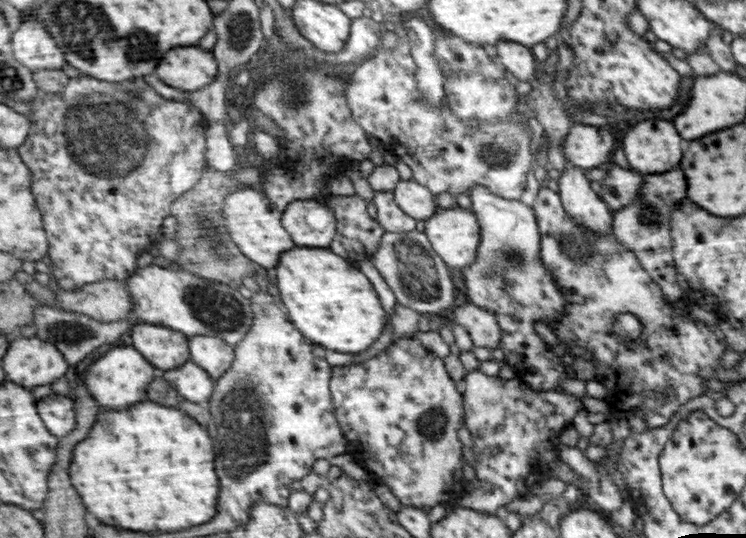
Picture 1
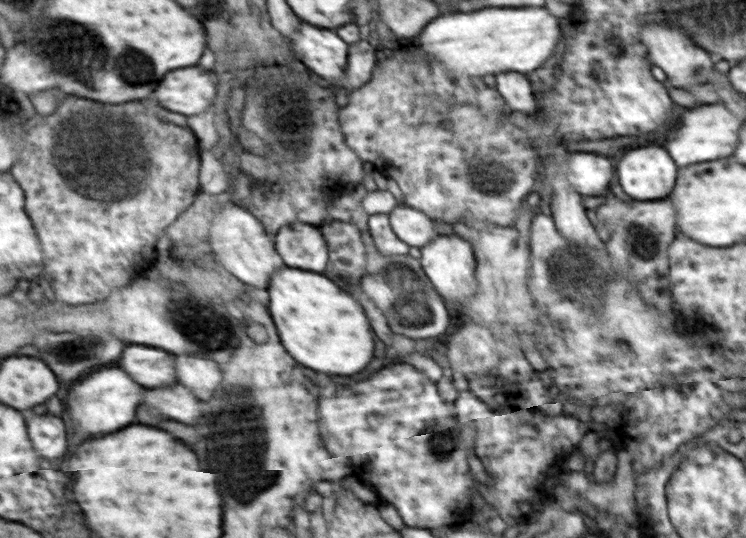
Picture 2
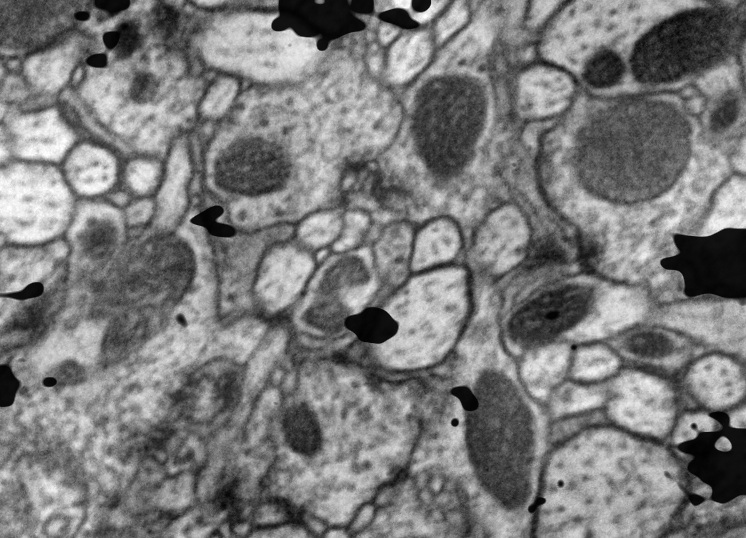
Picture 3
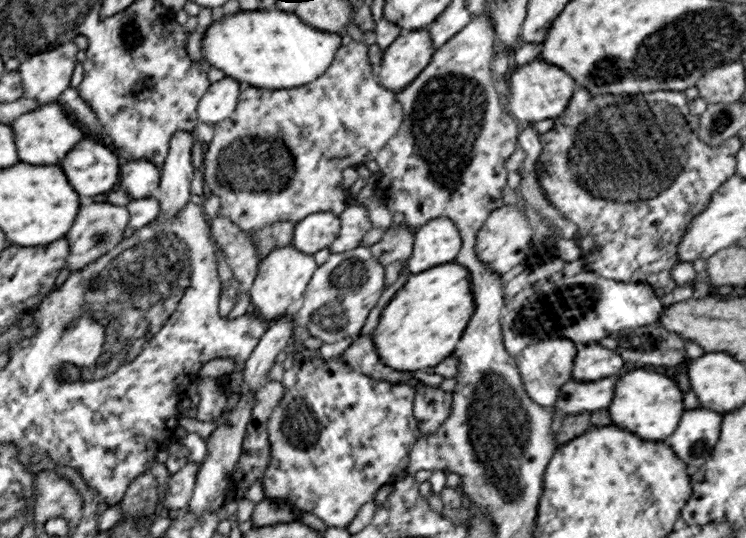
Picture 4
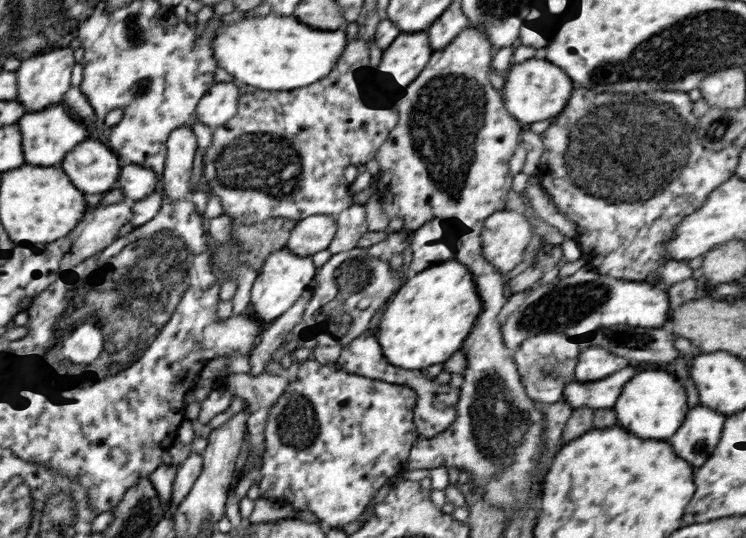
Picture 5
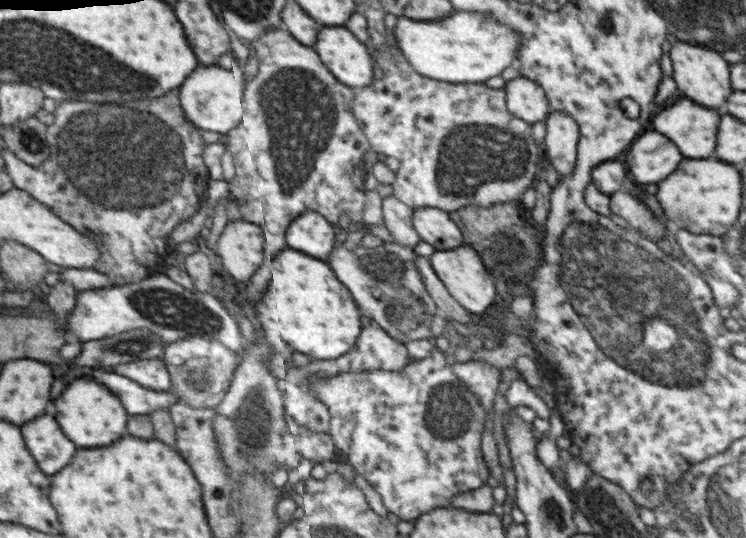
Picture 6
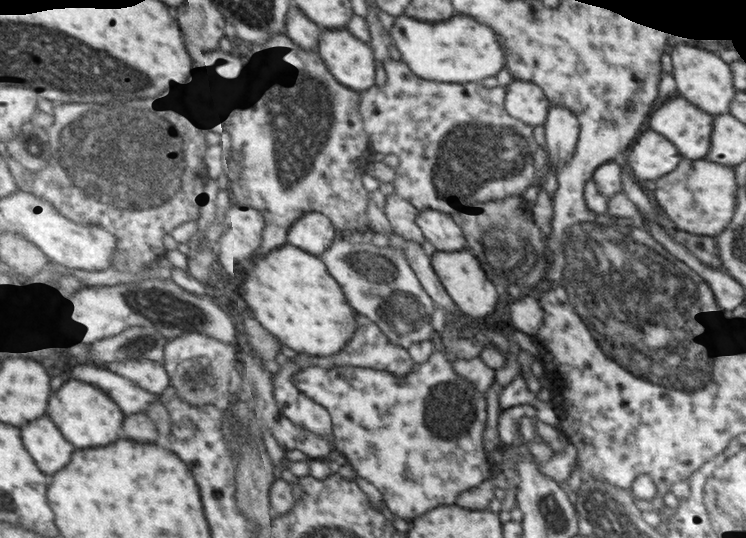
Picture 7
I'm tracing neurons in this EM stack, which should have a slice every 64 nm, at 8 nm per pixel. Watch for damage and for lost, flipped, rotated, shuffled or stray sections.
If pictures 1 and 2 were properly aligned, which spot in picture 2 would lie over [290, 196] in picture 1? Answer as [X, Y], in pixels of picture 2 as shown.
[284, 219]

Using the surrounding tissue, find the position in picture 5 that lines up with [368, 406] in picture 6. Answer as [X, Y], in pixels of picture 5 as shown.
[375, 414]

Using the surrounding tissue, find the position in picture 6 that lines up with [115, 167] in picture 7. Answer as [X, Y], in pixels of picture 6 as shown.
[116, 167]

